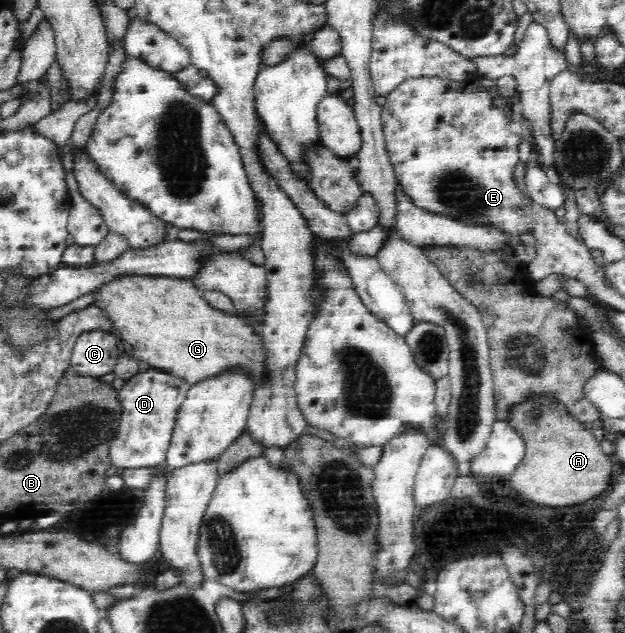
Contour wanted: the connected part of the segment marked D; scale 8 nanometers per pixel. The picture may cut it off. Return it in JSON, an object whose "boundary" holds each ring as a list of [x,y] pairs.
{"boundary":[[[154,368],[138,372],[117,390],[121,414],[116,435],[111,439],[108,461],[117,469],[141,469],[162,466],[173,434],[178,410],[186,399],[190,386]]]}

